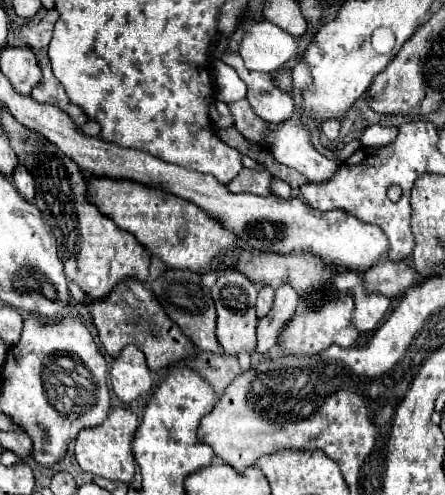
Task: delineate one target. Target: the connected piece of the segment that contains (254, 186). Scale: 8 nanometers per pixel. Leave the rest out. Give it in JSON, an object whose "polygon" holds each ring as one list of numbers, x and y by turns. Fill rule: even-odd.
{"polygon":[[242,170,238,178,234,178,228,184,228,190,232,192,252,192,258,196,270,194,270,180,272,176,268,172,256,172,256,170]]}

